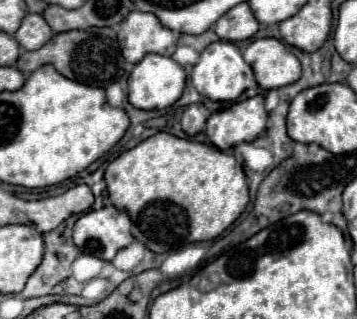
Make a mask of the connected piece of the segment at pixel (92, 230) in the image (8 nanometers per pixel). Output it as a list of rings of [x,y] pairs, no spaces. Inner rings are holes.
[[[114,206],[82,214],[74,224],[72,238],[84,254],[94,254],[102,260],[112,260],[118,250],[134,242],[128,214]]]

